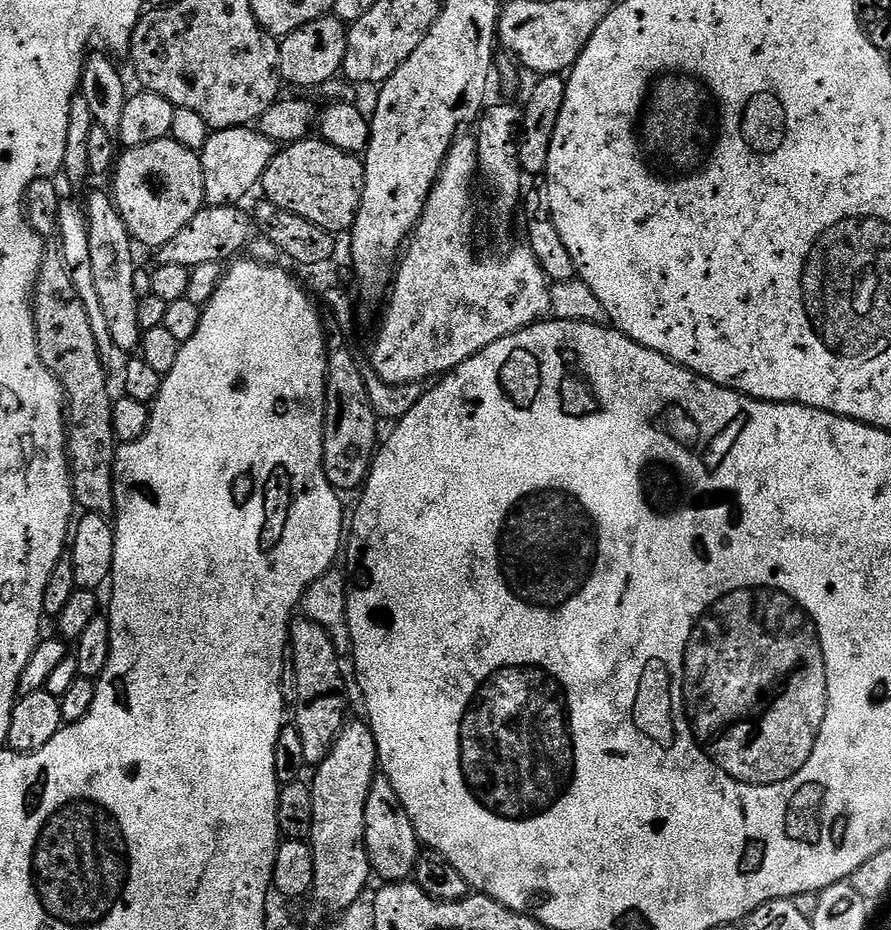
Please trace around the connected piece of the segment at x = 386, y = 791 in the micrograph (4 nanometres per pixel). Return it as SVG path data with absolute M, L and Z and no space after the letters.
M383 774L372 777L372 785L366 798L364 844L368 848L368 862L372 871L377 877L381 876L381 881L404 882L413 875L422 845L416 838L412 819L406 814L394 786Z

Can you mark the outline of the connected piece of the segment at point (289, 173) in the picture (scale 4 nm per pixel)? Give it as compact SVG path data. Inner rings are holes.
M305 138L281 147L273 156L270 166L264 171L263 187L268 187L268 200L281 212L292 212L295 216L314 222L327 232L339 234L353 227L364 193L364 164L359 155L343 152L321 138Z

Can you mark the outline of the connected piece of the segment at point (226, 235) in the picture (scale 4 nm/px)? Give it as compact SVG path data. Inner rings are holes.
M240 206L200 208L198 214L194 214L194 218L190 218L190 222L186 222L186 226L182 226L182 230L178 230L178 234L174 234L174 238L170 238L170 242L155 249L155 263L157 265L173 264L195 270L195 268L202 267L203 264L216 264L219 260L229 259L228 261L231 261L233 258L239 257L243 253L240 251L243 250L248 235L252 232L252 224L242 209L243 207Z

